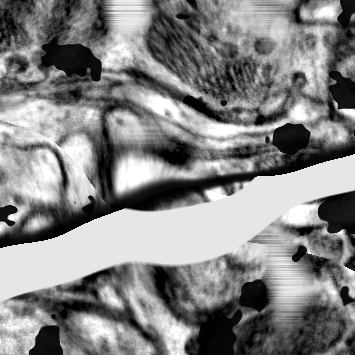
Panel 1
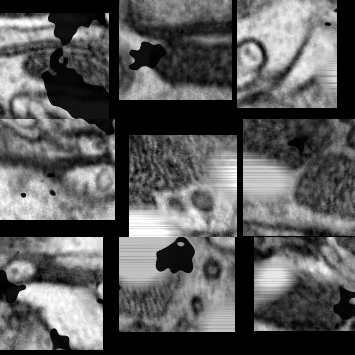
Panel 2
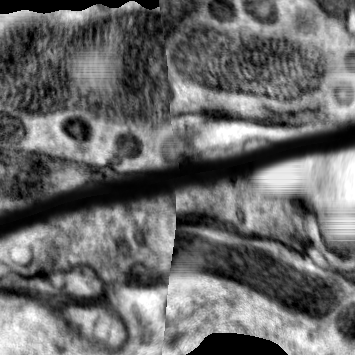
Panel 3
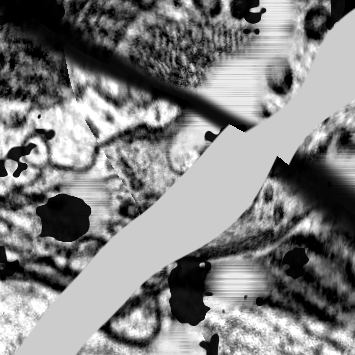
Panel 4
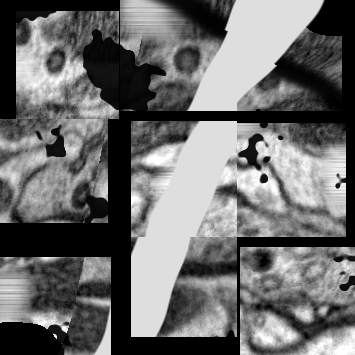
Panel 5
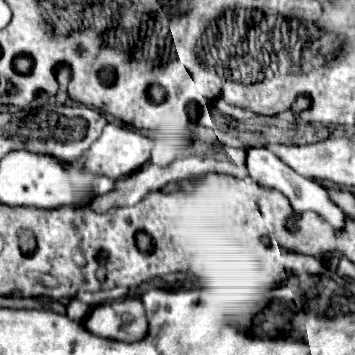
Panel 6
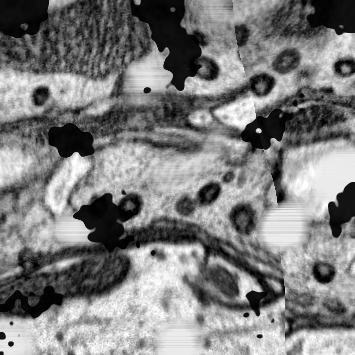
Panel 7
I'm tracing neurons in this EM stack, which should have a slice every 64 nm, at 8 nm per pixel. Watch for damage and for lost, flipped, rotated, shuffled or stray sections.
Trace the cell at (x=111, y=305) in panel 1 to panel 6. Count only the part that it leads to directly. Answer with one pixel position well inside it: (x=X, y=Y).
(x=77, y=310)

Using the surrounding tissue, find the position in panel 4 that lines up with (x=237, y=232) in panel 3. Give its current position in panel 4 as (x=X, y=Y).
(x=271, y=241)

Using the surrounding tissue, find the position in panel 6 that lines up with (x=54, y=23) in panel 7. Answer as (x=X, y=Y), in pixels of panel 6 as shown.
(x=290, y=26)

